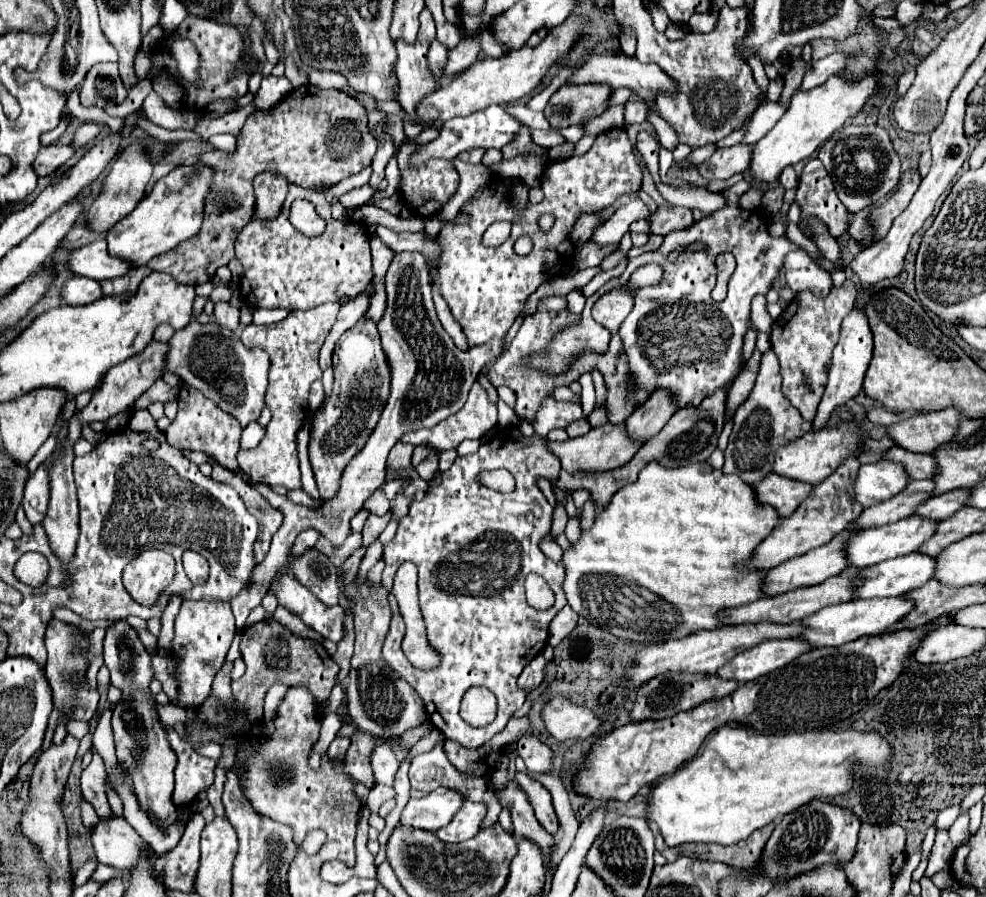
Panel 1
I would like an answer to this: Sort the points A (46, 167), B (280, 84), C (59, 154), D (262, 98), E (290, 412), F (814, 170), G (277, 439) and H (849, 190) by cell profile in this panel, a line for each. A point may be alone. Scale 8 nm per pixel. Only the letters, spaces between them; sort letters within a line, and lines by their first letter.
A C
B D
E G
F
H

